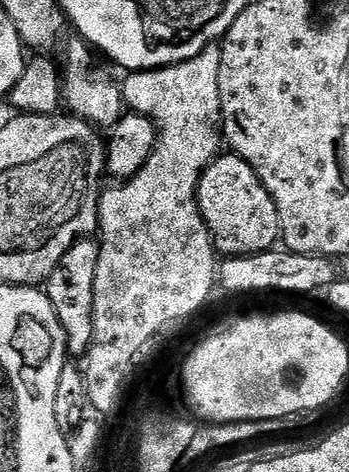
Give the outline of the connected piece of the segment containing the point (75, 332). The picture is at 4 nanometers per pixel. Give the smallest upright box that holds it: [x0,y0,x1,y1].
[46,239,99,358]

